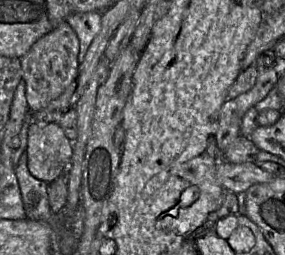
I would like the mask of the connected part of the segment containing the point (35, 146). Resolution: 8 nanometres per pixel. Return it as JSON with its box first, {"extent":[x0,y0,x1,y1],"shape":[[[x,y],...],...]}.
{"extent":[26,120,73,183],"shape":[[[33,120],[28,129],[26,148],[29,172],[46,183],[52,182],[67,171],[73,144],[58,123]]]}

